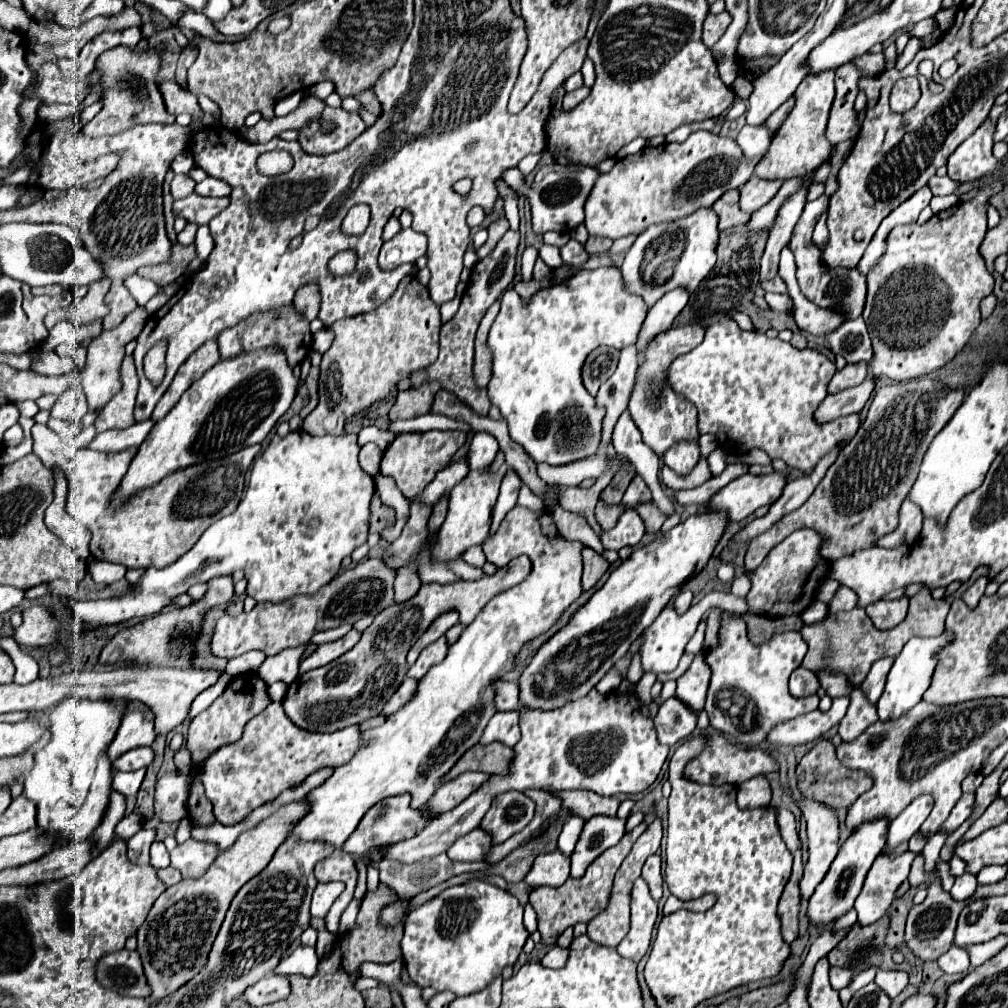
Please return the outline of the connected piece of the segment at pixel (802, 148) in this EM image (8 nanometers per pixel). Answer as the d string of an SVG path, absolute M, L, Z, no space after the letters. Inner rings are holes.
M827 70L821 72L821 76L817 78L815 76L803 78L803 82L799 84L795 92L795 106L785 118L785 122L781 124L781 128L777 130L777 134L773 136L769 152L755 168L755 176L769 178L769 180L775 180L775 178L787 180L787 178L801 176L803 172L809 172L811 168L817 168L827 158L827 154L831 152L831 146L825 138L825 128L827 128L829 110L835 96L834 77L834 71Z

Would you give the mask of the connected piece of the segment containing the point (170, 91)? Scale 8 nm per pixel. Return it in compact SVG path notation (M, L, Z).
M161 80L157 84L161 88L161 96L165 100L165 108L169 114L183 114L183 112L189 112L195 116L193 124L191 124L191 130L201 130L203 124L201 124L201 108L199 108L199 102L197 102L197 96L179 88L179 84L175 80Z

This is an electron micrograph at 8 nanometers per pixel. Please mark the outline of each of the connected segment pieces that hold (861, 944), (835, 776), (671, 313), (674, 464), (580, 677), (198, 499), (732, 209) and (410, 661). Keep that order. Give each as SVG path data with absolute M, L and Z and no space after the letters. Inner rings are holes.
M883 916L879 922L865 928L855 924L847 938L829 952L829 966L851 968L855 974L869 966L879 966L885 948L887 922L889 918Z
M819 740L799 762L797 766L797 786L805 798L823 802L827 806L851 806L863 792L873 786L873 780L863 770L845 768L837 756L835 746L829 740Z
M677 288L673 292L667 292L661 300L657 300L657 304L649 310L643 328L639 332L639 340L637 340L639 352L645 350L651 338L655 338L659 332L665 332L673 324L675 316L687 306L689 296L691 292L685 292L685 288Z
M683 440L683 444L673 444L663 454L665 466L675 470L677 474L687 474L693 470L693 466L699 460L699 444L693 444L693 440Z
M725 512L695 514L695 516L689 516L685 522L679 522L669 532L659 534L651 544L647 544L643 548L635 548L633 554L611 572L605 586L601 590L597 590L591 596L591 600L575 612L571 622L563 630L559 630L547 644L543 644L539 648L539 652L533 656L531 664L525 668L521 682L519 682L521 706L553 710L557 706L563 706L569 700L579 700L579 698L587 696L589 690L605 676L605 672L621 656L627 654L629 646L645 632L645 628L649 628L649 624L653 624L653 620L659 616L661 608L665 608L665 604L669 604L669 600L679 592L681 584L687 582L697 572L697 564L703 562L703 568L707 566L727 524L729 524L729 520L725 520Z
M45 424L31 428L33 453L49 470L65 472L69 482L69 494L75 494L79 506L79 520L91 530L91 554L97 560L123 564L127 568L165 568L183 556L199 538L201 532L221 516L233 512L243 494L243 482L247 468L261 450L261 446L249 446L235 454L229 454L215 462L201 462L181 472L173 472L161 480L161 484L149 486L133 494L127 502L113 508L113 494L121 484L137 448L121 452L97 452L83 448L75 450ZM99 460L99 466L95 466ZM179 512L179 514L177 514Z
M739 190L727 192L711 208L719 216L719 230L727 230L727 228L733 228L733 226L747 224L749 216L751 216L747 212L741 212L741 208L739 208Z
M447 612L447 614L441 614L435 622L433 622L433 626L431 628L427 628L427 632L413 644L413 648L409 650L409 656L407 656L407 668L411 668L413 664L415 664L415 660L417 660L417 656L421 654L421 650L425 648L425 646L429 646L431 642L435 642L437 638L441 638L453 624L457 624L457 612Z

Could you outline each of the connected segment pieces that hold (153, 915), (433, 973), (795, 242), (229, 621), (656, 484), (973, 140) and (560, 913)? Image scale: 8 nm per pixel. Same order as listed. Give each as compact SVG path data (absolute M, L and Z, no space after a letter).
M307 796L281 806L255 828L243 832L229 850L221 852L217 860L213 860L203 876L183 878L157 898L147 920L137 930L137 952L141 954L145 976L153 990L151 1000L161 1000L173 994L181 984L187 984L197 976L197 972L201 972L201 968L205 968L209 948L213 946L233 896L269 864L275 850L287 840L293 824L297 824L305 812L309 812Z
M471 880L469 884L465 882L465 884L451 886L439 892L433 900L413 910L409 914L409 920L405 920L405 934L401 938L401 950L403 950L403 962L409 972L409 978L417 986L421 988L431 986L439 992L451 990L455 996L467 996L467 994L487 988L491 980L501 976L501 970L505 966L513 966L527 938L529 934L523 926L523 906L519 904L519 900L513 894L489 882Z
M823 194L821 198L817 198L815 202L807 202L797 228L793 230L793 238L789 242L791 252L795 254L795 264L797 264L797 280L799 280L799 288L801 292L817 306L821 308L835 308L835 310L845 310L849 318L857 318L861 316L863 304L865 304L865 294L867 294L867 284L865 284L865 276L861 276L857 272L857 268L853 270L845 270L845 268L837 268L837 270L827 270L821 260L819 260L819 248L813 244L812 235L817 221L817 216L827 208L829 198Z
M365 560L355 568L349 568L343 574L335 576L329 584L325 584L325 588L321 588L321 592L315 592L313 596L293 596L293 600L283 600L283 602L257 602L251 612L241 612L237 616L225 614L217 620L215 634L211 640L211 652L217 658L231 660L249 650L261 650L267 656L275 656L285 648L301 646L319 630L329 630L345 622L357 622L363 616L375 616L381 610L389 608L393 604L393 580L395 580L395 570L385 566L381 560Z
M627 410L621 414L621 418L615 424L613 446L615 446L617 456L627 458L629 462L635 462L637 472L645 478L645 482L653 494L653 502L661 508L663 514L671 516L675 510L673 510L671 498L665 494L661 480L659 480L659 458L647 444L643 444L641 432L633 424Z
M991 118L985 120L965 142L961 142L958 148L947 158L947 176L957 182L973 182L995 169L1000 169L1002 159L997 159L992 154L993 130L995 124Z
M639 824L637 828L633 828L631 832L627 832L619 844L615 844L613 848L605 850L589 868L587 874L583 878L577 880L567 880L563 886L559 888L549 888L549 886L541 886L537 890L533 890L529 894L529 904L533 906L533 910L537 912L537 920L539 920L539 932L545 944L555 946L557 938L563 934L565 928L575 926L577 922L589 922L591 918L595 918L609 902L609 892L613 886L613 876L619 870L621 862L625 860L625 856L629 854L629 850L633 848L635 840L645 832L647 824Z

